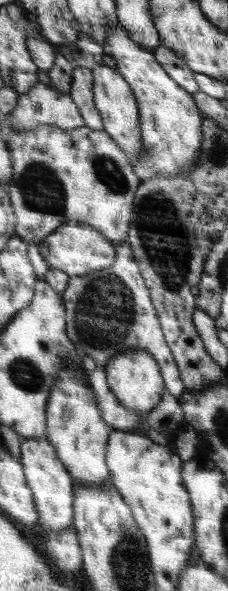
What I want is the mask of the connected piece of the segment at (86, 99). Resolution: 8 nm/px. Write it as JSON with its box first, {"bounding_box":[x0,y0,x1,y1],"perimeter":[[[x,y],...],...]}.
{"bounding_box":[69,70,105,130],"perimeter":[[[90,70],[74,71],[72,76],[73,83],[69,93],[71,97],[74,97],[82,117],[86,121],[85,127],[95,130],[105,129],[102,114],[94,104],[93,76]]]}

